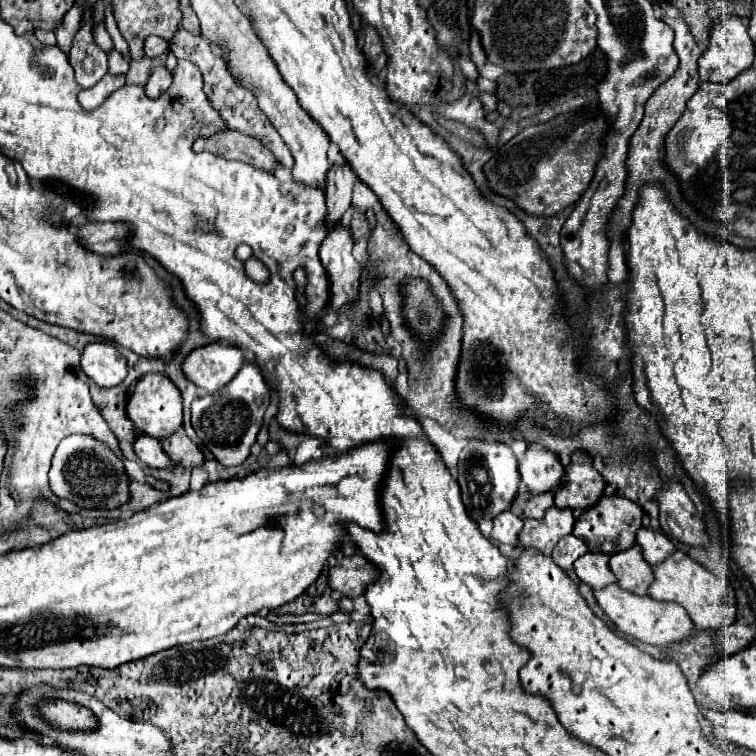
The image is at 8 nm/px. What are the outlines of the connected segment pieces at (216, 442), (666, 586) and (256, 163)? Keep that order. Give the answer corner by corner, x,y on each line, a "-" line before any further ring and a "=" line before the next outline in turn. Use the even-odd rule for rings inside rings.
245,363
239,375
215,395
205,395
195,399
191,407
191,421
197,431
199,441
217,457
225,467
241,465
249,457
249,449
257,439
257,433
263,423
263,413
269,403
269,387
263,373
257,365
-
257,397
263,397
263,403
257,403
=
683,551
671,553
663,563
653,565
655,581
649,587
649,595
657,601
673,601
685,607
685,611
691,615
697,629
721,629
727,623
735,623
737,619
737,599
733,595
731,585
727,587
719,583
719,579
707,571
703,565
693,561
=
227,129
227,131
219,131
217,135
211,135
209,139
197,139
193,143
193,149
195,151
211,151
219,157
225,157
225,159
239,159
239,161
245,161
253,167
259,167
259,169
267,169
267,171
273,171
277,161
271,153
265,151
265,147
249,137
249,135
243,135
235,129

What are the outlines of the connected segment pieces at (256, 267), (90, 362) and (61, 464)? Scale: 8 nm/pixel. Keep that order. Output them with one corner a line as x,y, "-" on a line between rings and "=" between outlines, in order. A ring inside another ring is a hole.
249,257
245,261
245,273
249,279
259,281
259,283
265,283
269,279
269,269
263,267
263,263
257,257
=
91,343
81,353
81,367
99,387
115,387
127,377
127,359
111,343
=
71,435
65,437
55,455
49,471
51,491
59,499
73,501
79,509
119,509
131,499
129,475
121,459
117,459
111,449
95,439
93,435

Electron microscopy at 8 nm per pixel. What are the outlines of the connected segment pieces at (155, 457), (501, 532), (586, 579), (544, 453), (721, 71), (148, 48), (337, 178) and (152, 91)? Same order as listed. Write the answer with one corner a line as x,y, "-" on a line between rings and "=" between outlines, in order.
137,435
137,441
135,441
135,453
137,457
153,467
153,469
173,469
175,463
169,459
169,455
163,451
161,447
161,441
159,439
153,439
149,435
=
507,511
507,515
499,515
499,519
493,521
493,531
491,537
497,543
505,543
505,545
519,545
519,531
523,529
523,519
519,519
517,515
513,515
511,511
=
587,553
575,561
577,577
591,589
601,589
615,583
615,575
609,567
609,557
603,553
=
529,443
529,449
519,465
521,481
531,495
555,491
561,485
565,469
561,461
547,449
537,449
537,443
=
719,17
711,29
709,37
709,47
699,59
699,75
701,83
703,81
713,81
713,83
729,83
735,79
741,71
749,69
753,63
755,49
751,47
751,37
747,35
747,25
739,17
=
147,37
143,49
145,49
147,57
159,57
159,55
169,51
169,43
165,39
159,39
159,37
=
333,163
333,167
327,173
327,215
325,215
325,227
331,229
341,223
343,213
351,207
351,193
353,185
357,181
357,175
351,167
339,167
=
161,65
161,67
157,67
157,69
153,71
153,75
149,77
149,83
145,85
145,93
147,93
147,97
151,97
151,99
159,99
159,97
171,87
171,83
173,83
173,75

